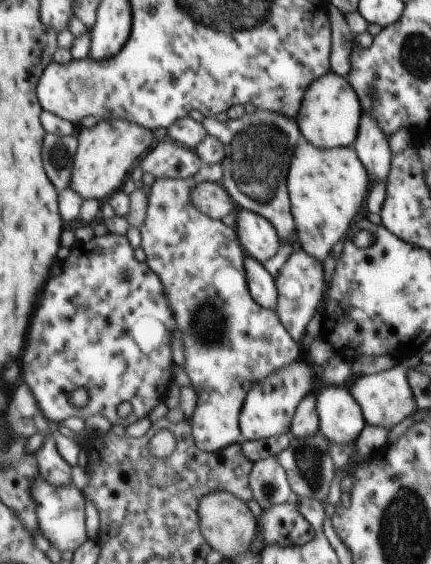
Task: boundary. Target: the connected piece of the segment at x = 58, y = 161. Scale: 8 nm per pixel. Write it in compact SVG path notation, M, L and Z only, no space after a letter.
M46 134L42 144L42 162L50 182L56 186L58 192L68 188L70 174L72 174L77 138L73 135L56 136Z

